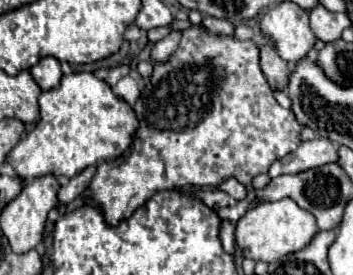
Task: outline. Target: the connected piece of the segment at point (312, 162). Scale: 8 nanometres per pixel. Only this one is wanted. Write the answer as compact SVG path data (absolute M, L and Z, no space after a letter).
M313 139L313 141L303 141L297 151L277 159L269 167L269 177L279 177L279 175L295 175L303 173L307 169L317 169L327 163L337 161L337 147L329 139Z

